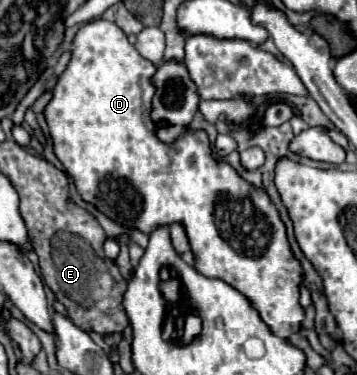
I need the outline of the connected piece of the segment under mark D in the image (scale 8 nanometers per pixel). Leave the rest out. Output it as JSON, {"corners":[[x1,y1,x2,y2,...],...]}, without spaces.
{"corners":[[104,19,84,23,72,41,72,59,60,75,54,97,44,111,56,157,72,175,82,199,96,205,110,219,144,233,150,233,158,225,180,221,190,239,198,273,220,279,240,291,274,335,286,339,298,333,304,319,304,309,298,303,302,267,288,247,286,229,276,207,264,189,252,187,230,165,212,157,212,147,204,131,188,131,170,145,156,139,154,123,150,121,150,77,154,71,156,65,140,57,118,25]]}

